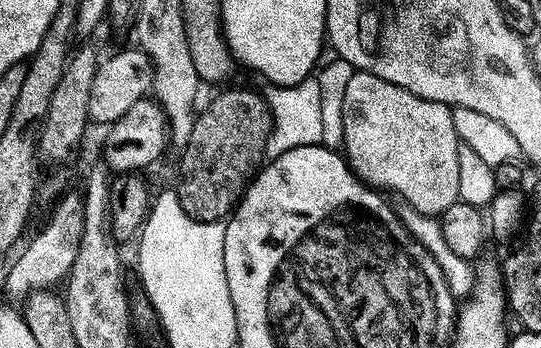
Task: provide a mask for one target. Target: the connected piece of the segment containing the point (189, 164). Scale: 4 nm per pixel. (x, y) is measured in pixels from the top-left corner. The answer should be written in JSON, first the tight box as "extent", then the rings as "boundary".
{"extent":[178,92,272,224],"boundary":[[[224,92],[205,112],[203,109],[197,115],[194,134],[190,134],[190,142],[182,152],[184,161],[180,164],[178,187],[180,201],[190,218],[203,224],[218,224],[227,221],[235,213],[248,185],[257,179],[268,156],[272,126],[272,111],[267,99],[256,92]]]}

